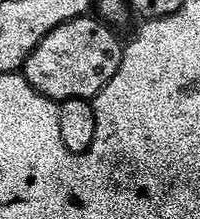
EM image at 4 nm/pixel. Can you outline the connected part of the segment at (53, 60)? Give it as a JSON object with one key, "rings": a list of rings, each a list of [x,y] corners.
{"rings":[[[93,16],[64,22],[62,26],[55,28],[55,32],[51,32],[44,38],[39,48],[35,48],[35,52],[31,52],[23,67],[25,79],[37,89],[37,93],[58,104],[80,98],[96,99],[97,94],[103,92],[107,84],[111,84],[115,72],[119,72],[121,67],[123,42],[117,39],[117,34],[118,31],[114,27],[106,26],[104,22]]]}

